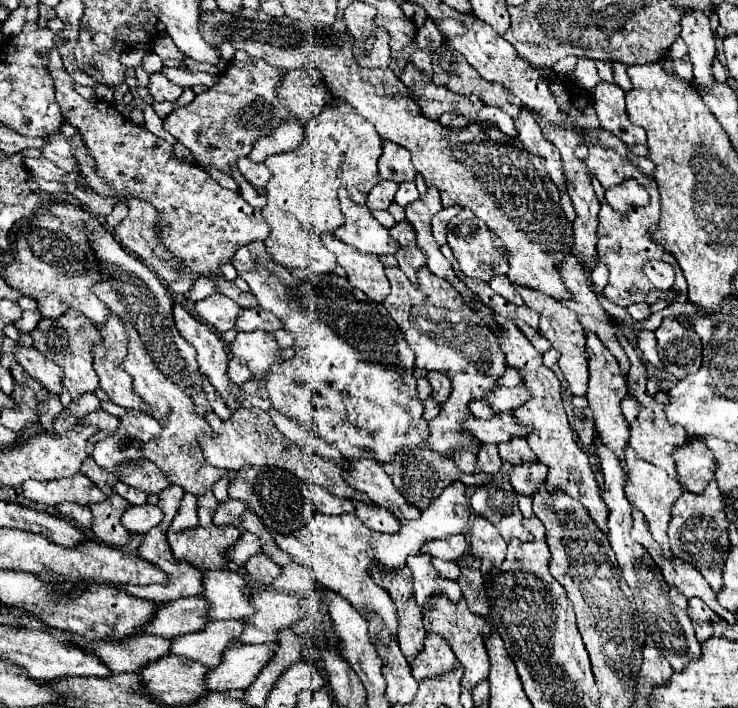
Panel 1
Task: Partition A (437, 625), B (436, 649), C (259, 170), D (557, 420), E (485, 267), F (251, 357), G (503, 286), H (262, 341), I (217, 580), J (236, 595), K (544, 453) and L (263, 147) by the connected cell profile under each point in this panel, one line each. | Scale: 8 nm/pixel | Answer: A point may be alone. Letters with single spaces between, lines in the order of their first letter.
A
B
C
D K
E
F H
G
I J
L

